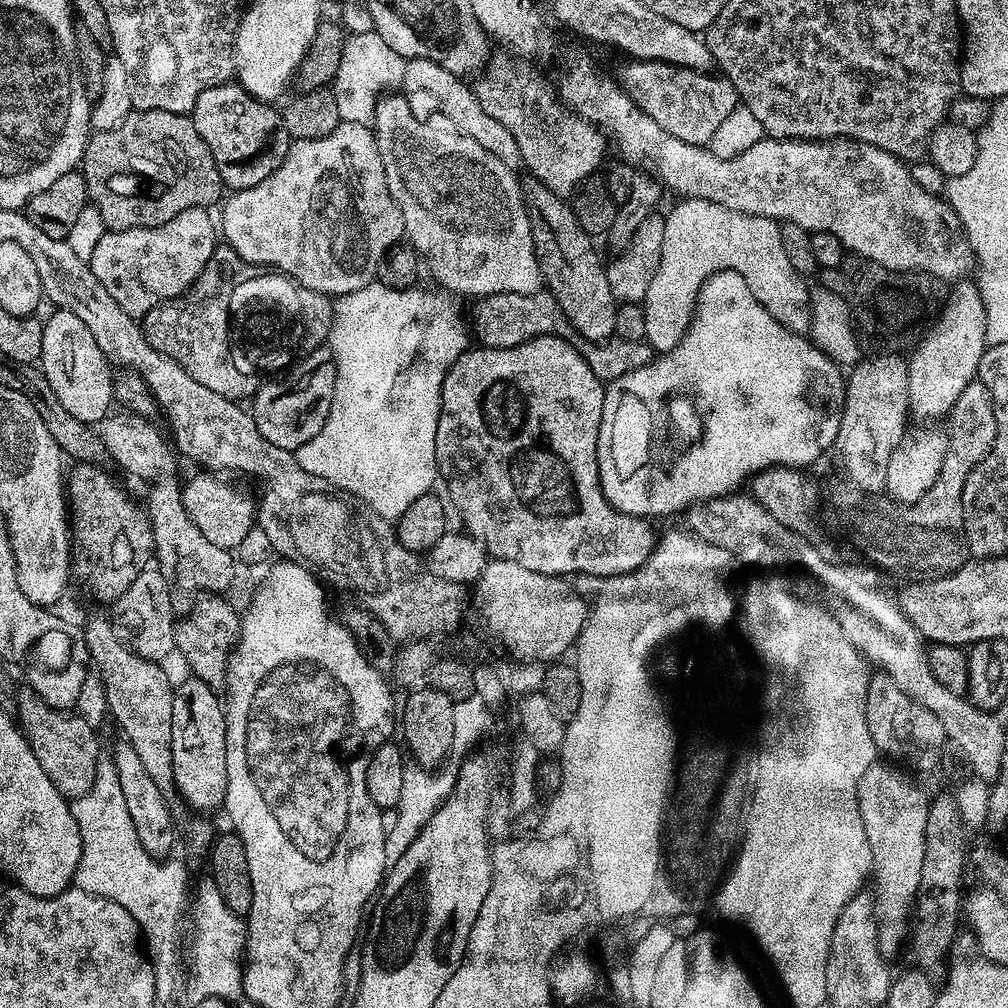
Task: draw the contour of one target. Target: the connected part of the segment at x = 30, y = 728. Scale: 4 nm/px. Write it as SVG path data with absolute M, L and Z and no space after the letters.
M21 687L16 693L14 719L30 750L34 750L38 766L42 766L42 770L46 770L46 778L54 782L54 790L61 792L69 801L82 798L82 794L94 786L96 767L102 758L95 730L82 717L72 714L68 710L50 707L31 687Z

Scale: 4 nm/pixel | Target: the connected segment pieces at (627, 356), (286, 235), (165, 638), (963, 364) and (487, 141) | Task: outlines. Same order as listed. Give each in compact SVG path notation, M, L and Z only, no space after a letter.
M547 290L534 294L510 294L509 292L490 294L479 297L473 304L476 305L472 308L470 328L475 339L477 336L480 339L477 341L485 348L509 348L527 340L533 340L535 336L557 336L570 342L570 346L574 346L574 350L578 350L578 354L586 358L594 374L605 382L622 378L646 366L654 359L654 349L647 342L630 342L619 338L603 342L587 340L582 334L578 334L578 330L574 330L566 314L562 314L556 299Z
M348 118L341 119L340 125L334 130L330 130L330 134L326 134L322 138L292 140L288 145L288 152L285 154L283 162L266 178L262 178L262 182L258 182L258 186L250 186L249 188L233 191L229 196L232 197L228 201L226 201L227 199L223 201L223 204L225 203L224 213L218 216L218 224L222 229L223 239L224 236L228 239L229 246L246 263L256 264L252 266L263 266L268 270L283 272L285 276L292 277L297 284L301 284L304 288L308 288L312 292L322 292L329 298L345 296L354 290L362 290L367 284L373 283L380 267L380 259L388 253L389 248L399 241L396 239L401 239L404 236L402 214L394 200L390 198L384 171L382 170L382 160L378 158L376 136L372 133L372 129L367 123L359 124L358 121L348 120Z
M149 566L130 582L126 594L111 601L110 619L114 634L131 652L147 660L163 661L163 656L173 655L176 647L176 624L172 620L170 585L159 570Z
M972 282L957 283L953 287L956 289L947 293L940 315L907 357L910 378L908 410L915 419L916 416L920 420L947 417L962 390L977 379L980 359L989 345L986 338L986 306L979 287L975 283L968 283Z
M412 59L405 61L402 69L401 91L406 96L412 116L419 120L431 119L434 115L441 116L447 123L454 125L462 134L474 138L482 150L490 150L494 158L503 164L516 166L521 163L518 142L514 142L514 134L502 126L502 122L490 118L482 106L478 106L478 98L471 87L468 88L461 77L450 74L445 67L438 66L429 59Z

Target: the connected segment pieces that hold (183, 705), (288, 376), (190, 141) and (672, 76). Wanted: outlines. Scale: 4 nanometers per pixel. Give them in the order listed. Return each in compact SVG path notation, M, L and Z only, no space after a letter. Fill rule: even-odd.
M196 677L175 687L171 704L171 766L175 791L196 810L219 809L226 792L225 720L217 693Z
M324 346L305 351L283 375L261 384L256 389L256 395L251 397L250 411L258 426L258 434L262 434L262 438L266 438L266 442L274 442L274 446L295 453L297 448L300 448L306 442L310 442L310 438L314 438L314 434L318 434L318 430L322 430L332 405L335 385L336 364L332 361L331 351Z
M132 110L120 124L114 126L112 129L93 131L89 135L87 146L84 147L82 171L86 178L91 207L96 208L98 214L102 216L105 229L114 232L118 230L130 230L131 228L157 228L166 222L170 222L170 218L178 218L178 214L182 214L182 210L190 210L191 208L211 209L213 207L212 203L216 199L218 199L217 201L221 199L222 181L220 171L214 162L214 154L210 154L210 146L206 146L206 142L202 142L202 134L198 134L198 130L194 130L194 122L191 115L174 114L170 110Z
M633 59L618 75L624 93L662 130L687 144L711 145L714 130L730 118L738 106L734 86L723 75L695 72L677 64L664 64L660 60Z

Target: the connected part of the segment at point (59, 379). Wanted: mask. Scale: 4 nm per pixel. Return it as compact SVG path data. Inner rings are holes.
M63 310L53 313L49 320L43 321L42 354L38 367L46 382L50 382L54 398L62 402L69 414L74 414L74 418L83 424L99 425L109 415L111 404L114 404L114 372L111 372L110 361L103 348L98 346L96 336L90 334L83 324L82 318Z

